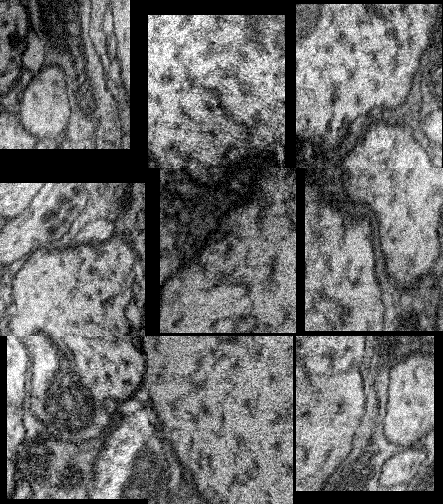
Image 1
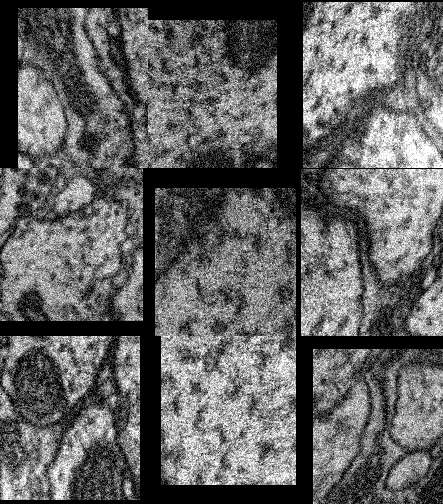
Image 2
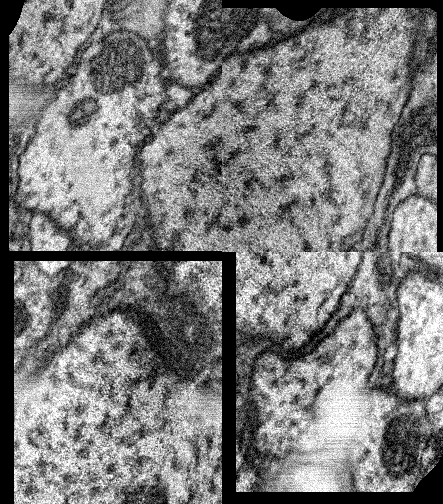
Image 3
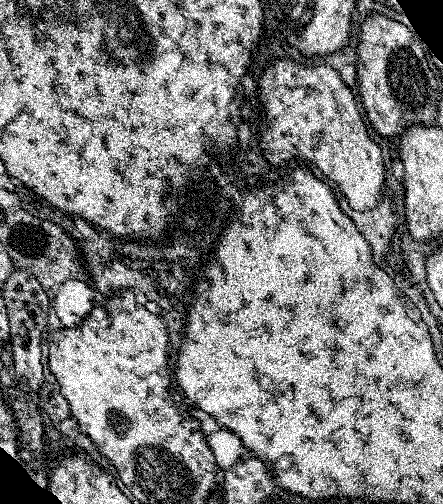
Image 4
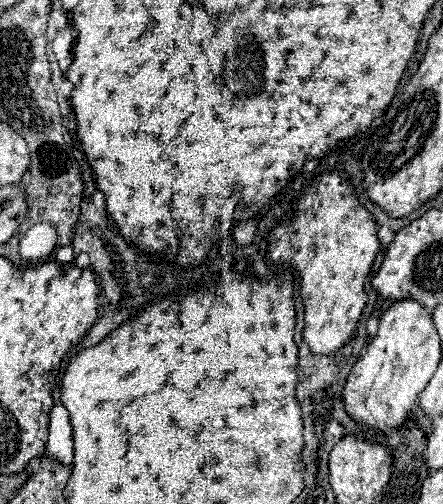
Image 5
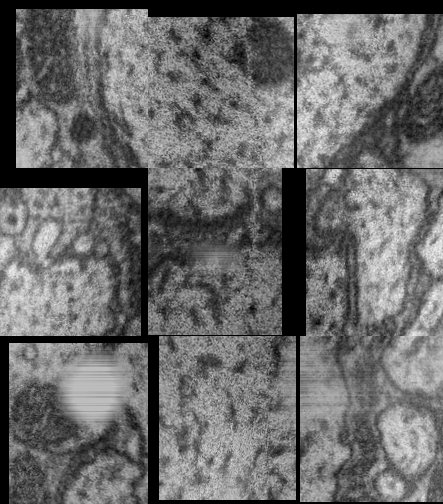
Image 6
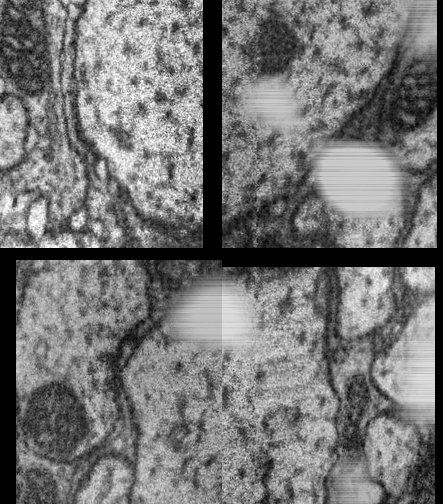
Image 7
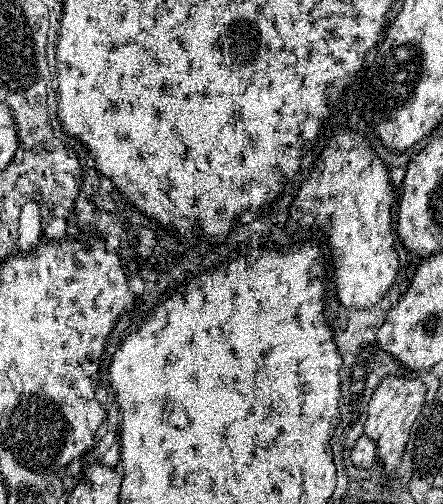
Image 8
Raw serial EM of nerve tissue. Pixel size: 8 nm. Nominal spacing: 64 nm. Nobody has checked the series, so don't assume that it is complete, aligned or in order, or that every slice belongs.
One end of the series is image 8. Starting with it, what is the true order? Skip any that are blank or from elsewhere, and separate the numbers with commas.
8, 7, 6, 5, 4, 3, 2, 1

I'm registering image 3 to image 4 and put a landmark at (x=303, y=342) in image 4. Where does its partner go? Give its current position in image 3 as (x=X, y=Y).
(x=258, y=181)

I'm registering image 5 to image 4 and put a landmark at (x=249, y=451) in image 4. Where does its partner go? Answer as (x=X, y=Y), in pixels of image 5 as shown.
(x=74, y=451)

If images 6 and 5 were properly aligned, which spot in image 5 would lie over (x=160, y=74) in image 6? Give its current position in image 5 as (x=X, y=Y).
(x=152, y=98)

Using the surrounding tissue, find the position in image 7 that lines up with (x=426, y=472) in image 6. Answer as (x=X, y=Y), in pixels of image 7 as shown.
(x=404, y=477)

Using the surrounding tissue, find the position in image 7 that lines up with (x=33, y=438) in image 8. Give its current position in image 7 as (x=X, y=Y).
(x=51, y=430)

